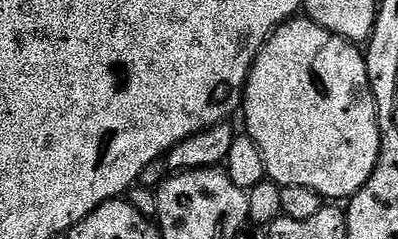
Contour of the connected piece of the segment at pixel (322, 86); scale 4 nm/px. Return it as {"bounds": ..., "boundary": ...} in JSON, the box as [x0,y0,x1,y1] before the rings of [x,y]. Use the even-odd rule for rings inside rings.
{"bounds":[241,17,382,201],"boundary":[[[295,17],[286,23],[280,24],[272,32],[270,38],[266,40],[265,45],[260,49],[260,53],[254,62],[254,67],[246,79],[246,90],[244,92],[241,110],[244,112],[244,115],[246,111],[245,134],[249,135],[252,141],[256,141],[256,145],[260,149],[260,157],[264,157],[266,179],[269,182],[277,183],[281,188],[288,185],[304,185],[304,189],[312,189],[317,195],[321,195],[327,200],[348,201],[357,191],[364,189],[368,177],[372,177],[380,153],[382,134],[380,133],[380,125],[378,124],[378,106],[370,92],[366,56],[363,48],[351,43],[350,40],[344,37],[340,37],[336,33],[328,33],[328,29],[316,25],[312,20],[305,17]]]}

